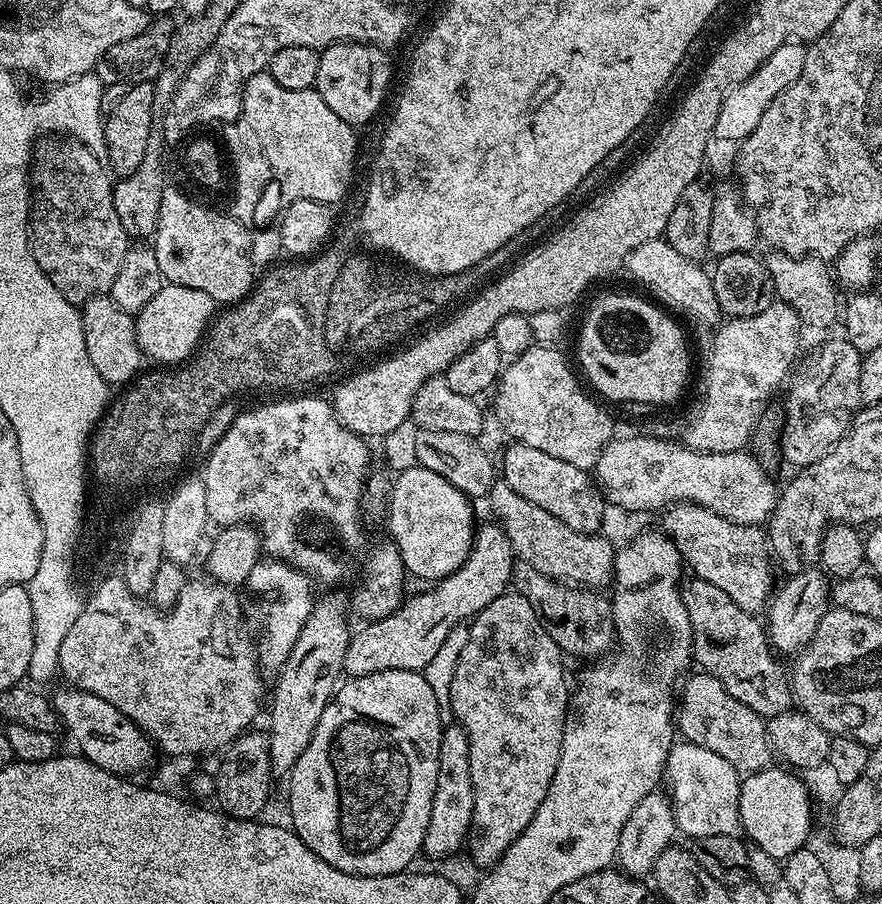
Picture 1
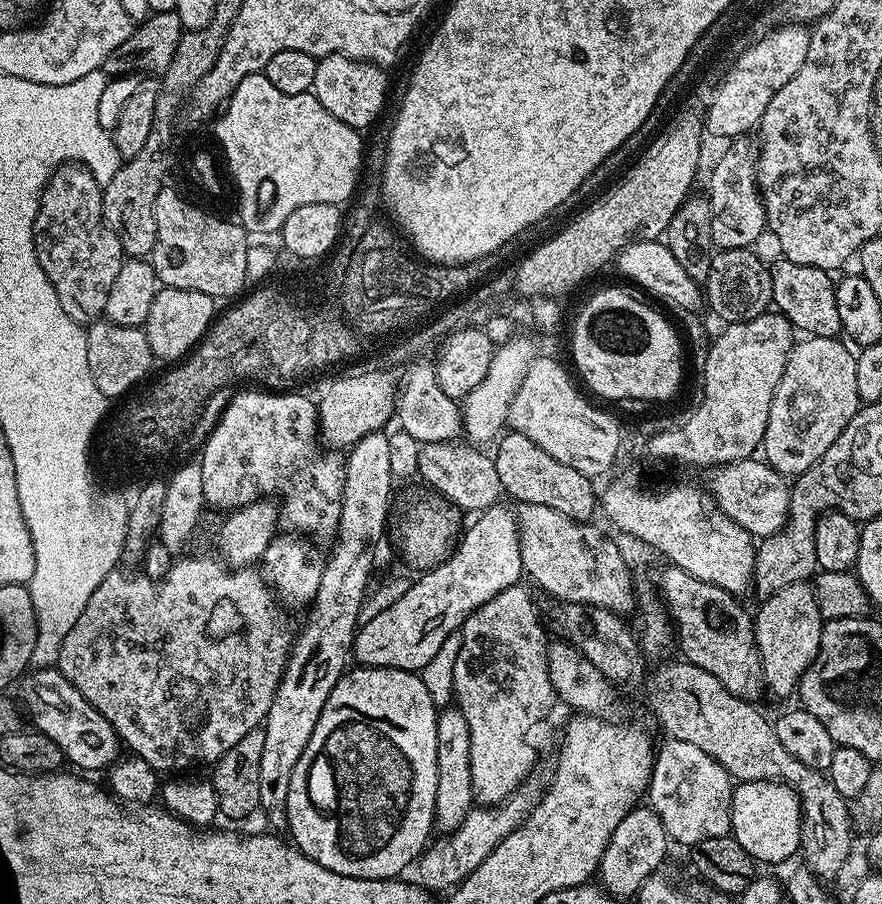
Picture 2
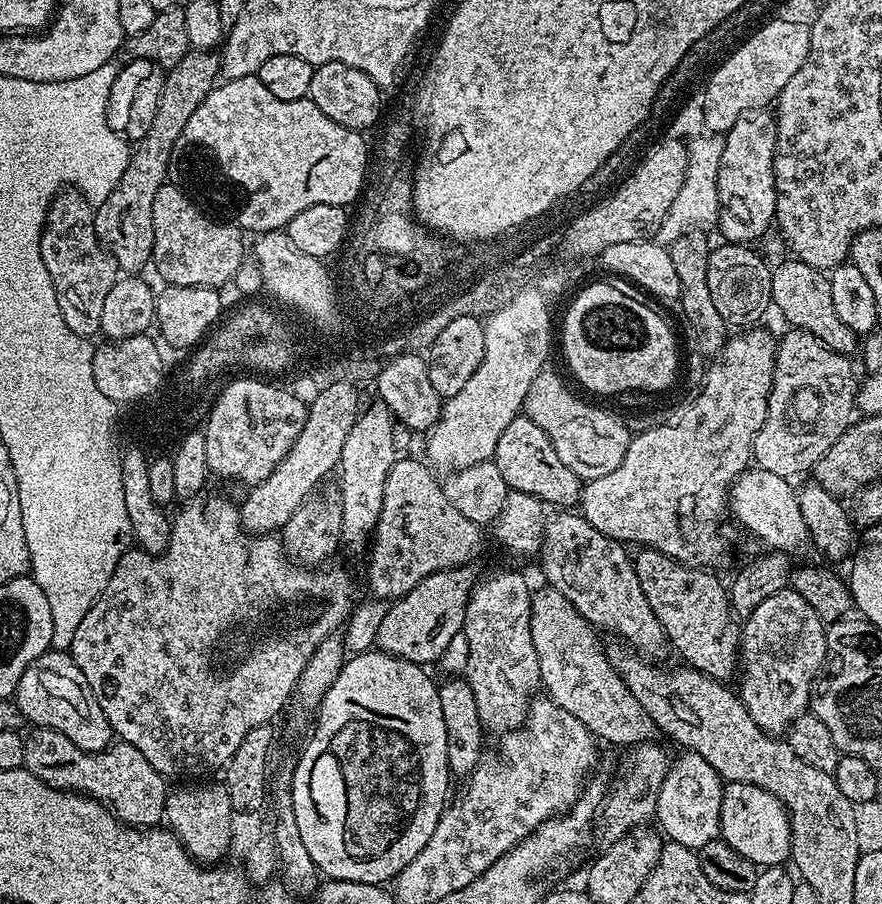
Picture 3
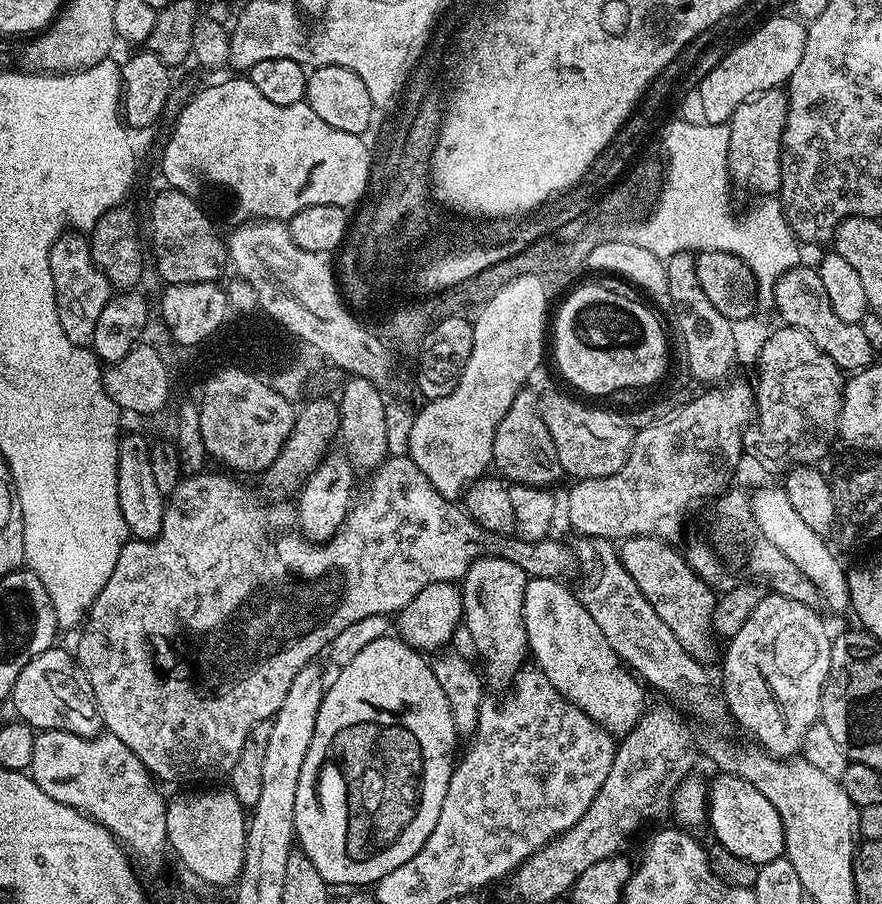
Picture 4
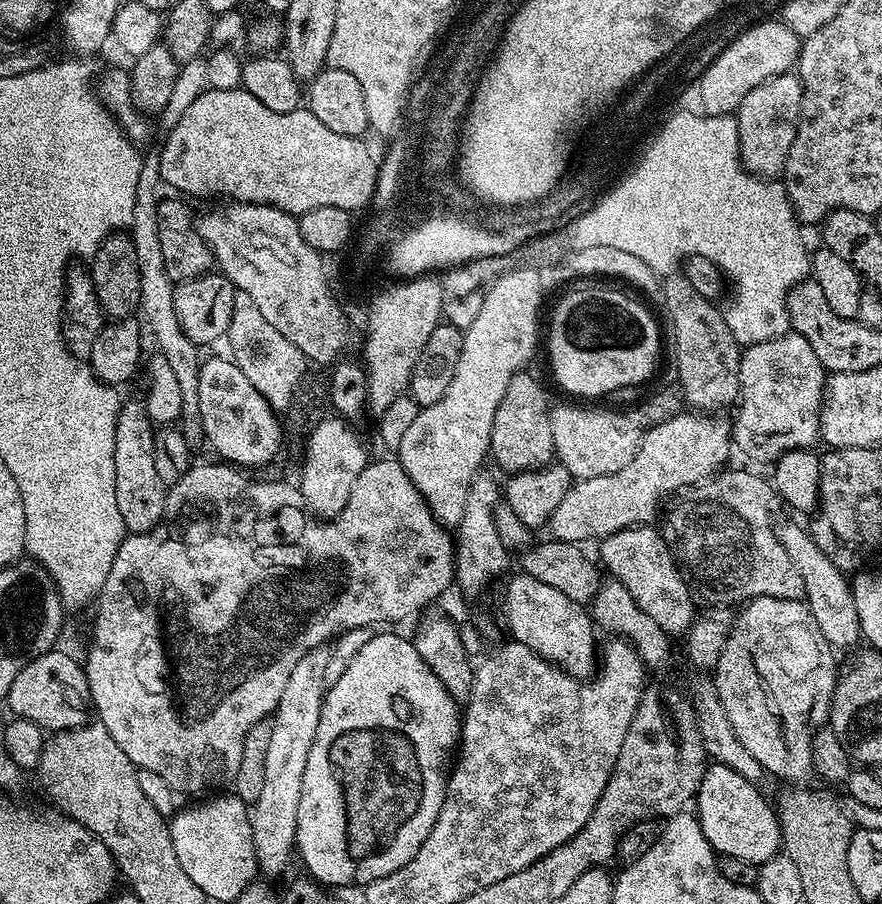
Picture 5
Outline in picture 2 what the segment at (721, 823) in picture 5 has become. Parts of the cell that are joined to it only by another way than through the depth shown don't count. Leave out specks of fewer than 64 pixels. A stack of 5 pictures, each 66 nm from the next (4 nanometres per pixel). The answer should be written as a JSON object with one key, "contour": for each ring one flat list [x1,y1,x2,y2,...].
{"contour":[[745,780,732,789,732,830,730,833,750,854,764,864,780,864,800,852,800,799,788,784,776,780]]}

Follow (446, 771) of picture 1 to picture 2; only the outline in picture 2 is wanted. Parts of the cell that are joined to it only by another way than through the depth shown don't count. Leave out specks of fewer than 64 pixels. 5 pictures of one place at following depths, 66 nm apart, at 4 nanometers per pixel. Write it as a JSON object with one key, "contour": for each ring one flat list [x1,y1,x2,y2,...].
{"contour":[[457,706,439,709,436,725,438,726,438,794,434,828,437,833,447,834,462,826,466,814,470,814,476,800,474,782,470,774,470,726,466,723,466,714]]}

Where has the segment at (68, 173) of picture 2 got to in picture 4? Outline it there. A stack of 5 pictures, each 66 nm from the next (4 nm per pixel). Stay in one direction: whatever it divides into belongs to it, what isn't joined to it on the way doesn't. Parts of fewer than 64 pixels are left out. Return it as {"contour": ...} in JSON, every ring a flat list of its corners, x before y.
{"contour":[[72,230,57,238,50,250,50,274,54,278,58,322,62,322,66,338,70,338,70,342,79,348,89,347,94,326,98,326,98,318,102,314,102,306,106,306,106,302,114,295,106,274,96,267,89,237]]}

